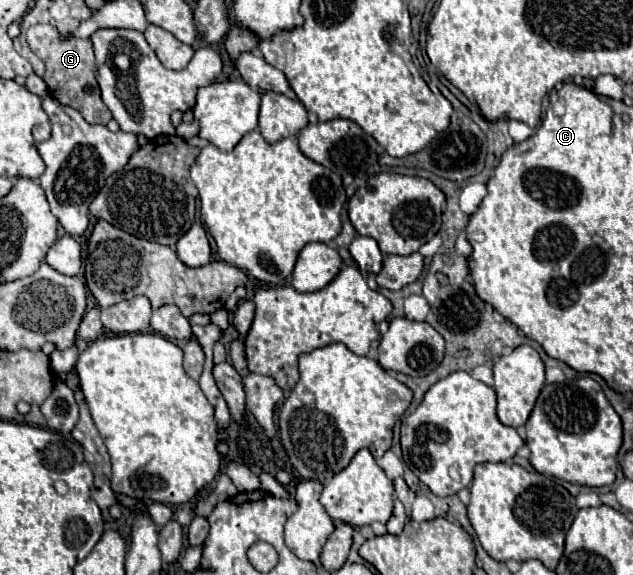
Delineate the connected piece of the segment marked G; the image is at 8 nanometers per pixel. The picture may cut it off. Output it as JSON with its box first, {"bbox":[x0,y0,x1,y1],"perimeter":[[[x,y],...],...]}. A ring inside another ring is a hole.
{"bbox":[26,25,112,125],"perimeter":[[[32,25],[26,33],[26,41],[30,49],[46,65],[44,81],[54,99],[58,99],[62,105],[68,105],[80,111],[88,123],[106,125],[112,119],[112,113],[102,103],[100,89],[96,83],[96,65],[94,65],[94,51],[92,51],[90,39],[78,39],[78,37],[62,39],[62,35],[56,31],[54,25]]]}

